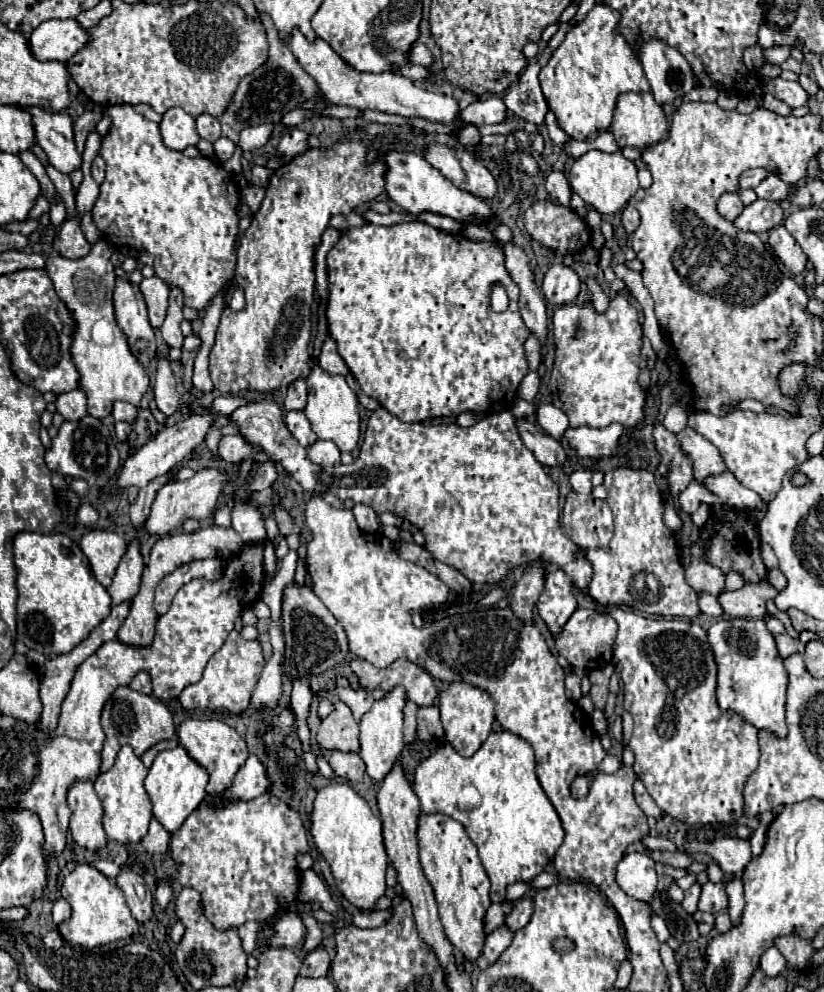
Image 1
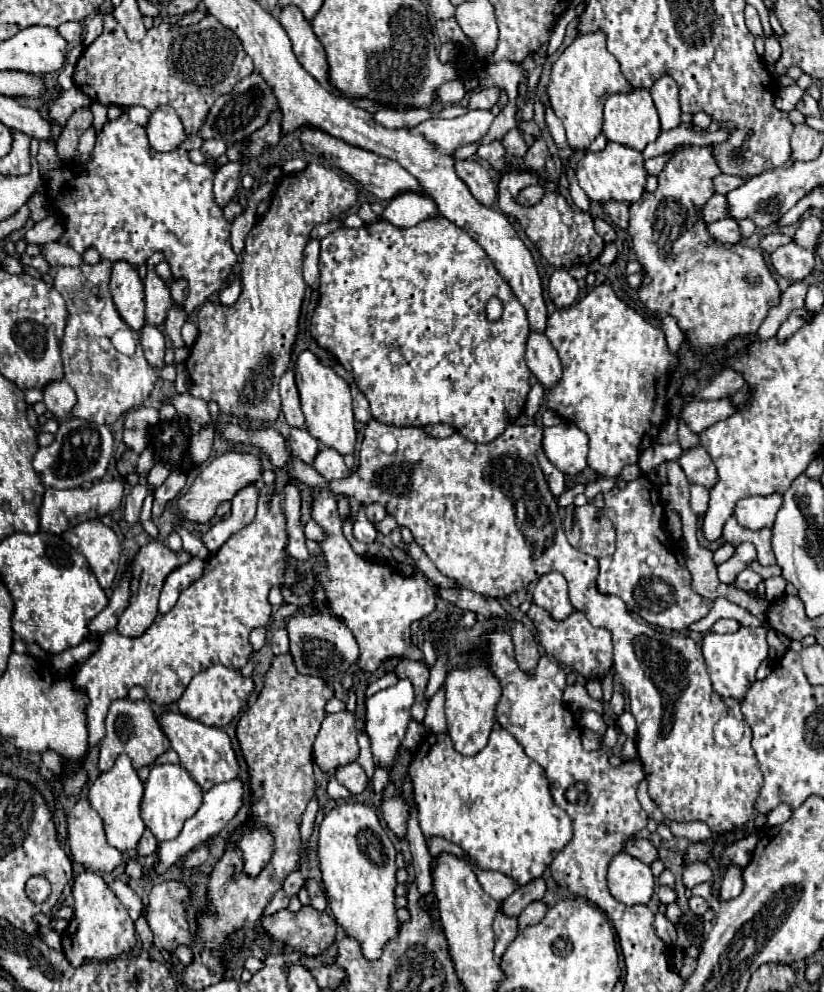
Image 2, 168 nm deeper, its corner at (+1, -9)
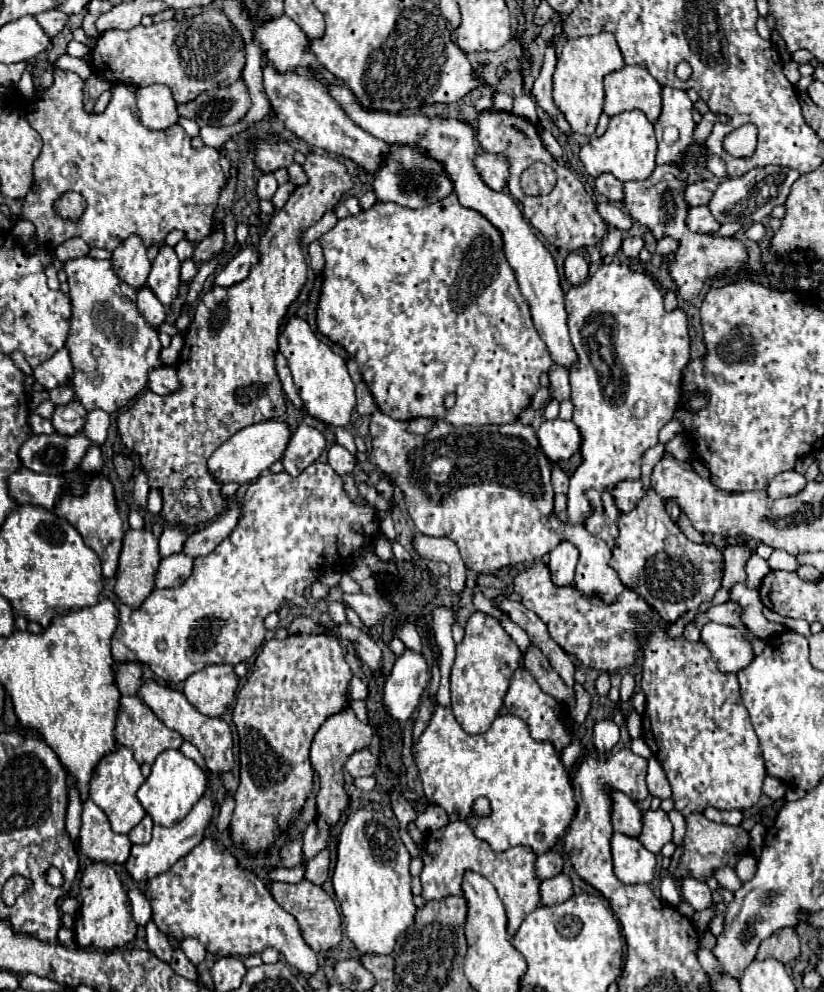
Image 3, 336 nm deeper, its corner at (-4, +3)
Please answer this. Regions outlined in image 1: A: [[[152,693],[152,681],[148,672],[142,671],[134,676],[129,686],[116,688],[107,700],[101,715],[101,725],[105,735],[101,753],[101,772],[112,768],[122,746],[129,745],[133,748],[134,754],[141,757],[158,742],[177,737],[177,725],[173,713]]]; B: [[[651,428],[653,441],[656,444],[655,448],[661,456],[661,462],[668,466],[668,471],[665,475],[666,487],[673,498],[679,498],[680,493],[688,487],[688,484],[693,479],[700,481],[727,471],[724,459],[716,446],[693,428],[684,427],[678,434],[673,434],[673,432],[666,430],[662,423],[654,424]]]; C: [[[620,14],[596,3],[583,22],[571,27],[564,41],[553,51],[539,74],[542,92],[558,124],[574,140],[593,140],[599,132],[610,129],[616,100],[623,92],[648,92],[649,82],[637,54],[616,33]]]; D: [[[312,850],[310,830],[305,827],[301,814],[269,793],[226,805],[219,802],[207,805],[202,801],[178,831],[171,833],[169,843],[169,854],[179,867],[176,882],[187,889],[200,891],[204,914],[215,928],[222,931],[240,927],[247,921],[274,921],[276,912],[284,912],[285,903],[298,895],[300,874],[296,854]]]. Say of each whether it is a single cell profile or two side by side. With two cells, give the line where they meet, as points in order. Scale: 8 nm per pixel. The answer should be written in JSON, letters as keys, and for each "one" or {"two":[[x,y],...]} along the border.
{"A":{"two":[[128,686],[137,691],[151,694]]},"B":{"two":[[676,434],[675,438],[679,443],[681,451],[691,462],[694,478]]},"C":"one","D":"one"}

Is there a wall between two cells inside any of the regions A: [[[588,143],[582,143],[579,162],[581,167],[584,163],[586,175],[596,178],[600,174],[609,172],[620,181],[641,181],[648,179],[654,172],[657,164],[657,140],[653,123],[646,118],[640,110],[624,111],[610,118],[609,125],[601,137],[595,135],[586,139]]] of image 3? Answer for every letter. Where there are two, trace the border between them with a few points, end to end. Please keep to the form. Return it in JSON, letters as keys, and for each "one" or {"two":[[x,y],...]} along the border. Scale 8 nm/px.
{"A":"one"}

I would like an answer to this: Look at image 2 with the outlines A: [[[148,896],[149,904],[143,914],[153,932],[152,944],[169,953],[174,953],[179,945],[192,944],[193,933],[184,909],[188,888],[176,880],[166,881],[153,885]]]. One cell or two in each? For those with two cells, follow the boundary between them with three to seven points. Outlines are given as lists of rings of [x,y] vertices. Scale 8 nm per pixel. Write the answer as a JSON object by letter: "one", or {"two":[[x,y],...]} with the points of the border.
{"A":"one"}

